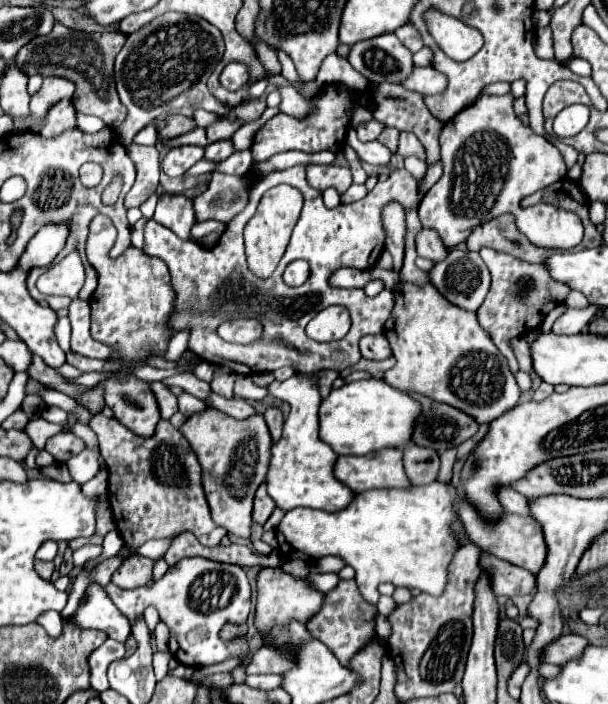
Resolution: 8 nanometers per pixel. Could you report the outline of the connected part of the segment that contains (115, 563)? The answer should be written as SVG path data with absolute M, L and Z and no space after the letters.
M115 555L107 561L103 561L93 573L89 573L89 581L97 581L99 585L109 585L111 583L111 575L115 573L115 569L119 569L119 565L125 561L123 555Z

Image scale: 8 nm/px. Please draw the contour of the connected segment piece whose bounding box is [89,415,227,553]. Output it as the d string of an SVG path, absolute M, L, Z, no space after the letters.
M95 415L89 427L97 435L101 455L109 467L109 503L113 503L111 511L113 511L115 527L123 539L123 545L129 547L131 553L135 553L149 539L161 539L181 531L195 533L201 545L207 545L207 547L219 545L219 541L223 539L223 535L227 535L227 531L215 525L211 519L211 511L201 483L201 465L189 441L185 441L179 429L175 429L169 421L161 419L151 437L139 437L133 431L129 431L125 425L121 425L117 419L109 419L103 415Z

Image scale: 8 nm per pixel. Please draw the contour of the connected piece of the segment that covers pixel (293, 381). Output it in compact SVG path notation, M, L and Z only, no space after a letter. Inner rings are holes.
M315 373L313 375L293 375L287 381L273 381L267 385L269 395L283 399L291 405L289 419L283 427L283 437L273 443L271 447L271 465L267 473L267 493L273 497L277 507L283 511L295 509L295 507L313 507L323 511L341 511L345 509L355 493L343 485L333 475L333 467L337 461L337 455L329 445L317 437L317 405L321 405L321 397L315 385Z

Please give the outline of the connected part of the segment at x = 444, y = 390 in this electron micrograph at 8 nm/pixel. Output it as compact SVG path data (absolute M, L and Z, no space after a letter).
M399 283L395 307L385 323L397 365L385 373L385 381L401 391L413 391L433 401L453 405L469 413L479 425L501 417L519 403L521 391L503 353L489 341L475 313L449 303L431 283L425 287Z

